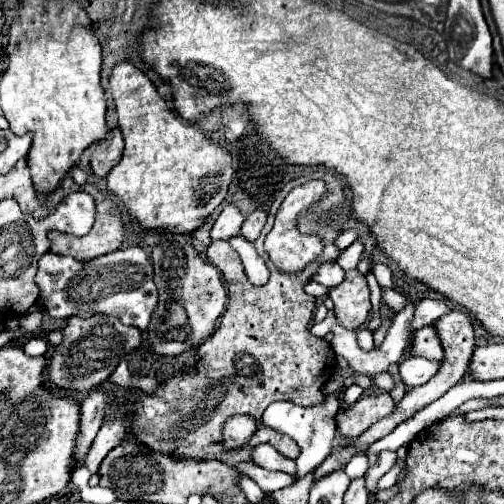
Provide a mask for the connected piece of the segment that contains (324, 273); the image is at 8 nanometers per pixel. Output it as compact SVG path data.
M327 261L327 263L319 265L319 269L312 279L321 285L325 285L327 289L331 289L331 287L339 285L343 281L343 277L345 277L345 271L335 261Z

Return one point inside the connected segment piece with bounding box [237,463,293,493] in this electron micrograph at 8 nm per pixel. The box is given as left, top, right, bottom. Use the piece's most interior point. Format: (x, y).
(268, 481)

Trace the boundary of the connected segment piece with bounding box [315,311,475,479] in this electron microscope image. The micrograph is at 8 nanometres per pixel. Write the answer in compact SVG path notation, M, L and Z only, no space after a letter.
M449 311L447 315L439 317L439 319L433 323L433 327L435 327L435 331L437 331L437 335L439 335L439 341L441 341L441 345L443 345L443 351L445 351L445 359L443 359L443 365L441 365L441 369L437 371L437 375L431 377L431 381L427 381L425 385L421 385L421 387L417 387L417 389L411 389L411 391L403 397L403 401L399 403L399 407L395 407L395 411L393 411L389 417L379 419L373 427L369 427L369 429L357 439L359 443L357 443L355 449L351 447L351 449L341 449L341 451L331 453L331 455L315 469L315 479L319 479L321 475L327 475L327 473L331 473L331 471L335 471L337 467L343 467L355 453L365 453L371 443L375 443L377 439L389 435L403 419L409 419L413 413L417 413L419 409L427 407L429 403L433 403L433 401L439 399L441 395L445 395L453 385L457 385L457 383L463 379L463 375L467 373L467 367L469 367L469 361L471 361L471 353L473 353L473 349L475 349L475 337L473 337L471 319L469 319L463 311Z

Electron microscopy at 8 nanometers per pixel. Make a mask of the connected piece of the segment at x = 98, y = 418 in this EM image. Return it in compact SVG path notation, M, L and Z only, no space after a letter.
M91 391L87 393L83 405L81 405L81 417L79 417L79 433L77 433L77 441L75 441L75 453L73 453L73 463L71 469L83 467L85 457L91 449L91 443L103 423L103 415L105 415L105 403L107 403L107 395L103 391Z

